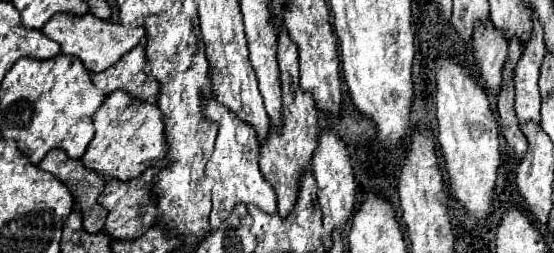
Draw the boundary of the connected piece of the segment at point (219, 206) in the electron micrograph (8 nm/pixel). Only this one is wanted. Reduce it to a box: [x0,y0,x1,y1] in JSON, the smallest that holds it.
[205,103,277,231]

